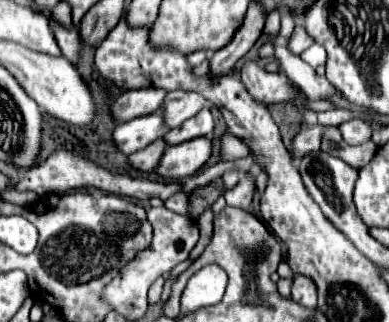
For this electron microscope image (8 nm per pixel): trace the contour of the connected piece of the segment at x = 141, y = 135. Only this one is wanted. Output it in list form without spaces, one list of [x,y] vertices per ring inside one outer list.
[[[152,113],[146,117],[138,117],[126,123],[118,123],[114,129],[114,139],[116,145],[122,153],[132,155],[146,145],[154,143],[154,139],[166,137],[170,127],[166,127],[166,121],[162,119],[160,113]]]

